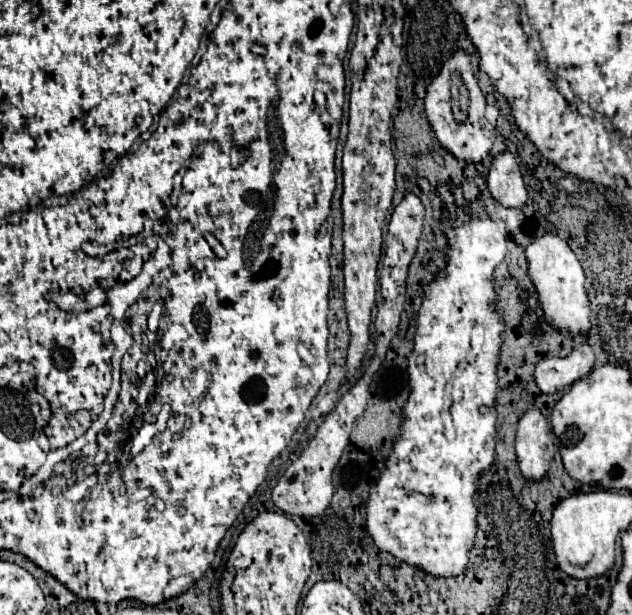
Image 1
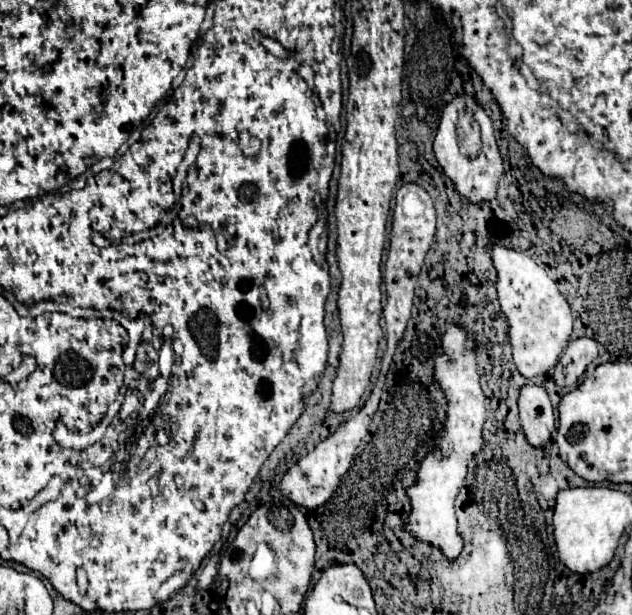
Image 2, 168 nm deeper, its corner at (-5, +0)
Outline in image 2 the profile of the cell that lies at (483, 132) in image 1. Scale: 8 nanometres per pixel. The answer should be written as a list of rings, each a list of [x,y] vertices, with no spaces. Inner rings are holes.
[[[458,96],[456,100],[452,100],[448,104],[448,108],[442,114],[436,138],[434,138],[434,156],[442,168],[442,172],[446,174],[448,180],[452,180],[454,190],[460,194],[460,198],[468,204],[482,204],[482,202],[490,202],[496,198],[496,190],[498,190],[498,180],[504,172],[504,162],[502,156],[498,152],[498,144],[494,138],[494,130],[492,130],[492,122],[488,118],[488,114],[476,104],[476,100],[472,96]],[[460,112],[470,112],[474,116],[474,120],[480,124],[480,132],[482,132],[482,154],[478,158],[464,158],[458,150],[458,142],[456,142],[456,122]]]

